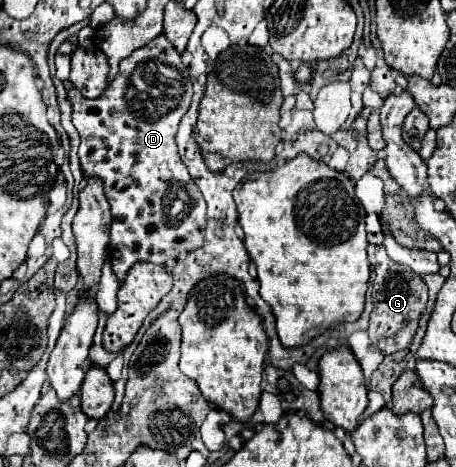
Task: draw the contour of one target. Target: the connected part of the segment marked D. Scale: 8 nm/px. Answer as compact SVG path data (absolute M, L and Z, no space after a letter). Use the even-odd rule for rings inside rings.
M159 34L153 38L147 46L131 52L131 56L123 58L119 64L119 72L115 80L111 82L109 90L103 92L101 98L83 98L79 90L69 92L69 100L73 104L73 124L81 136L79 146L79 158L81 158L81 170L83 174L99 176L105 184L105 196L111 204L111 238L109 238L109 256L113 260L113 272L119 280L125 278L131 264L139 260L147 260L153 264L167 264L169 260L175 260L183 256L189 250L195 250L203 246L205 236L205 200L191 180L187 166L179 158L177 144L175 144L175 132L179 126L181 116L187 112L191 104L193 88L189 70L185 70L181 62L181 54L171 48L171 42L167 36ZM173 182L181 182L187 186L187 206L183 206L183 212L187 214L169 214L171 204L167 202L167 192L173 186Z

